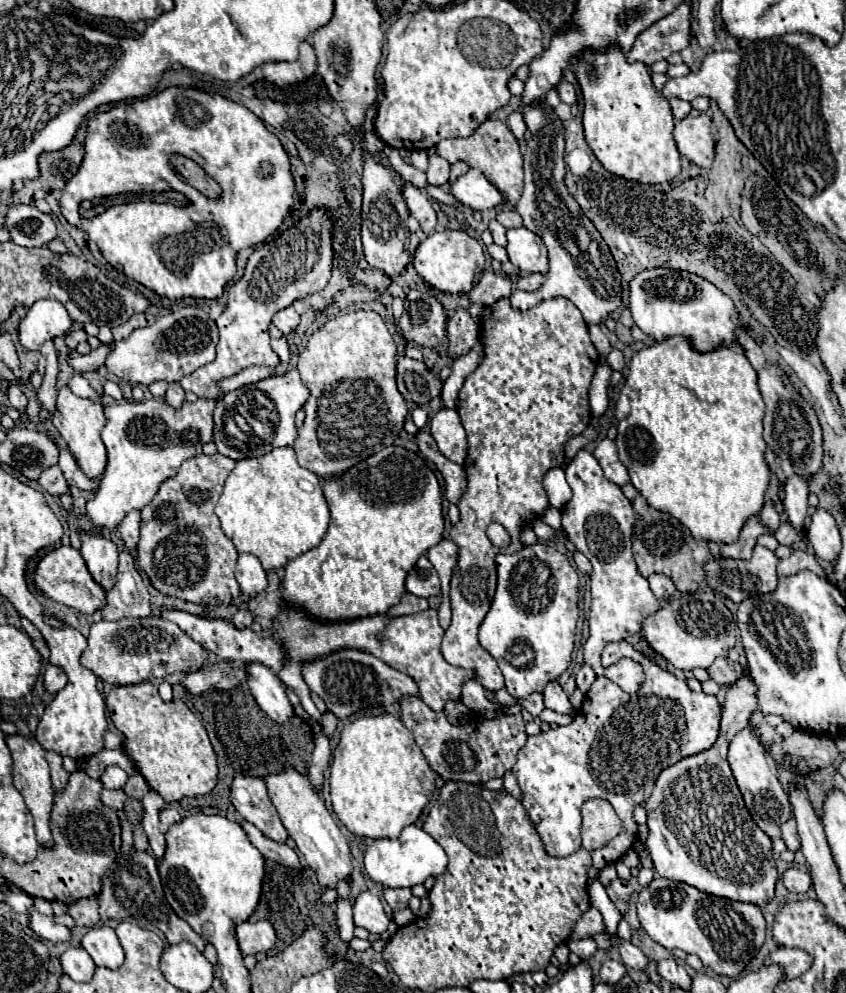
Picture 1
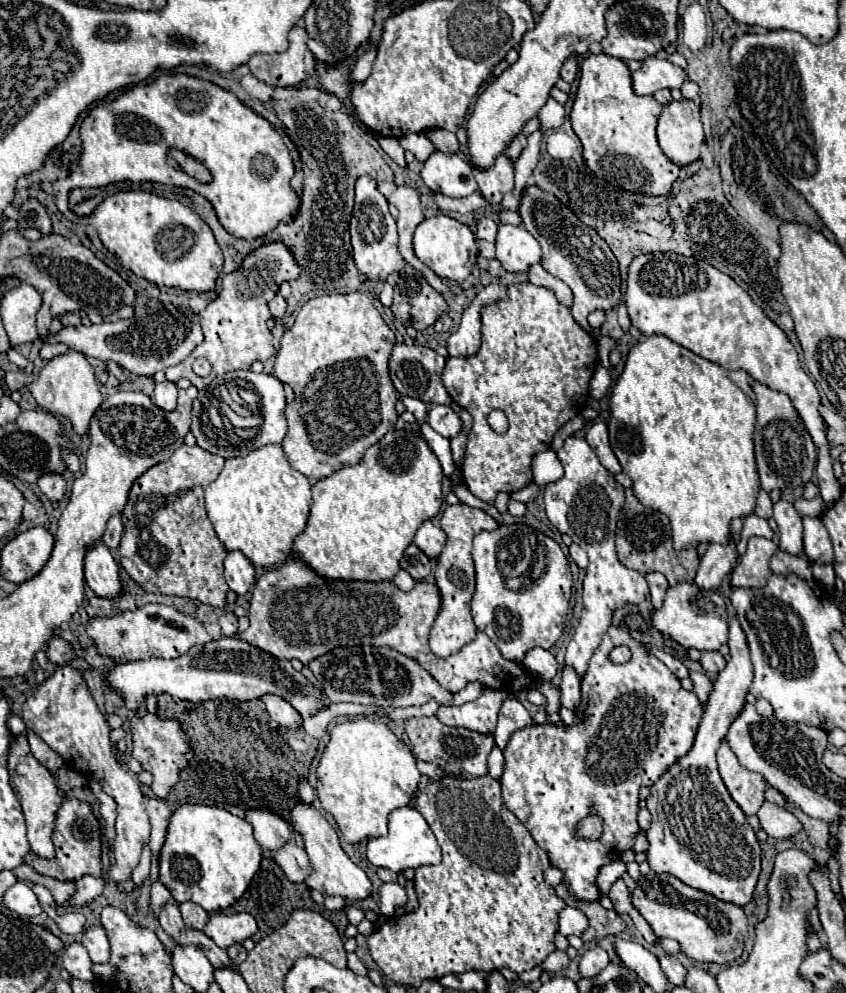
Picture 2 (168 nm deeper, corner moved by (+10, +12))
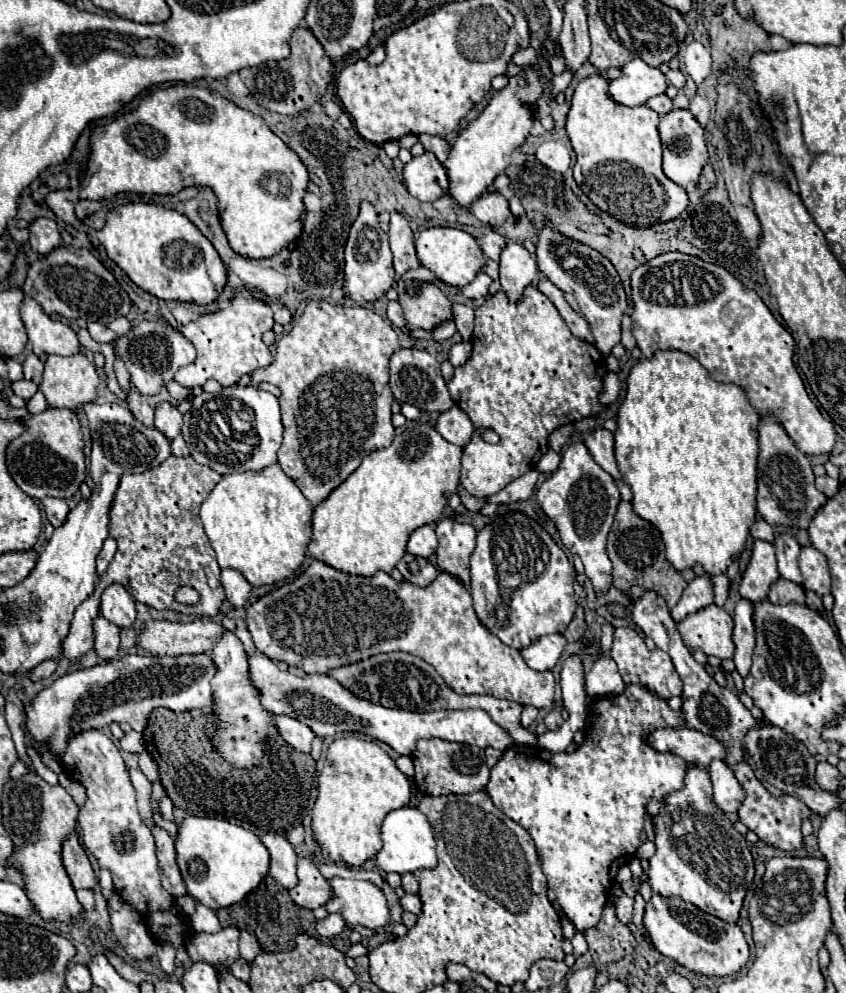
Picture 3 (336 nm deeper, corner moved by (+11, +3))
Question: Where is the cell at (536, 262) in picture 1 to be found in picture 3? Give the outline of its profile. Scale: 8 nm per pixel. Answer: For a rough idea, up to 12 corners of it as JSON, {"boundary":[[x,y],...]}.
{"boundary":[[521,243],[501,251],[499,281],[519,301],[537,279],[537,263]]}

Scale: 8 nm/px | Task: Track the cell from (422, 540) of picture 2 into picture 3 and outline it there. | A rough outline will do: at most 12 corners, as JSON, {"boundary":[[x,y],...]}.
{"boundary":[[433,525],[411,533],[407,553],[429,559],[435,555]]}

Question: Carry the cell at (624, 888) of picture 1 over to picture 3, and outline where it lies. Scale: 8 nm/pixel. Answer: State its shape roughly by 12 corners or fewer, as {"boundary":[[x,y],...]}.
{"boundary":[[621,895],[615,901],[615,913],[621,923],[633,919],[633,899]]}

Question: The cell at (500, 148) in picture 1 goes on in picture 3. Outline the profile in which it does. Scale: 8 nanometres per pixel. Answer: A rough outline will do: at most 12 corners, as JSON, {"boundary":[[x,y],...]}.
{"boundary":[[485,191],[471,213],[485,225],[503,225],[511,215],[499,191]]}

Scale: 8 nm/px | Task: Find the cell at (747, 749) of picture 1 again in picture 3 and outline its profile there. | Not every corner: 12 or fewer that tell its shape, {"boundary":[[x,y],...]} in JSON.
{"boundary":[[713,759],[713,801],[737,813],[745,791],[721,759]]}

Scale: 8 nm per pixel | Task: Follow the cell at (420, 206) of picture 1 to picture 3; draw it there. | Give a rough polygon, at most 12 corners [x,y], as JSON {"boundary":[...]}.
{"boundary":[[391,213],[389,243],[397,273],[421,267],[409,219]]}

